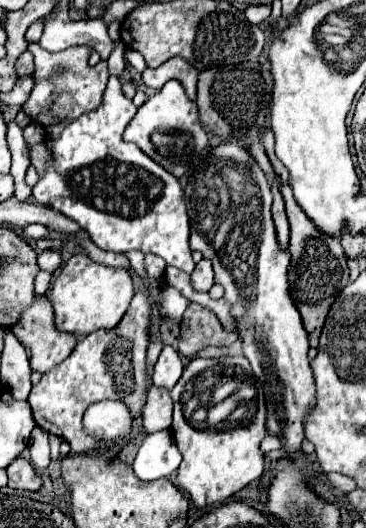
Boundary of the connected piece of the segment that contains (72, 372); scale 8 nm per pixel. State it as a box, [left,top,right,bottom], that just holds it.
[28,295,152,453]

